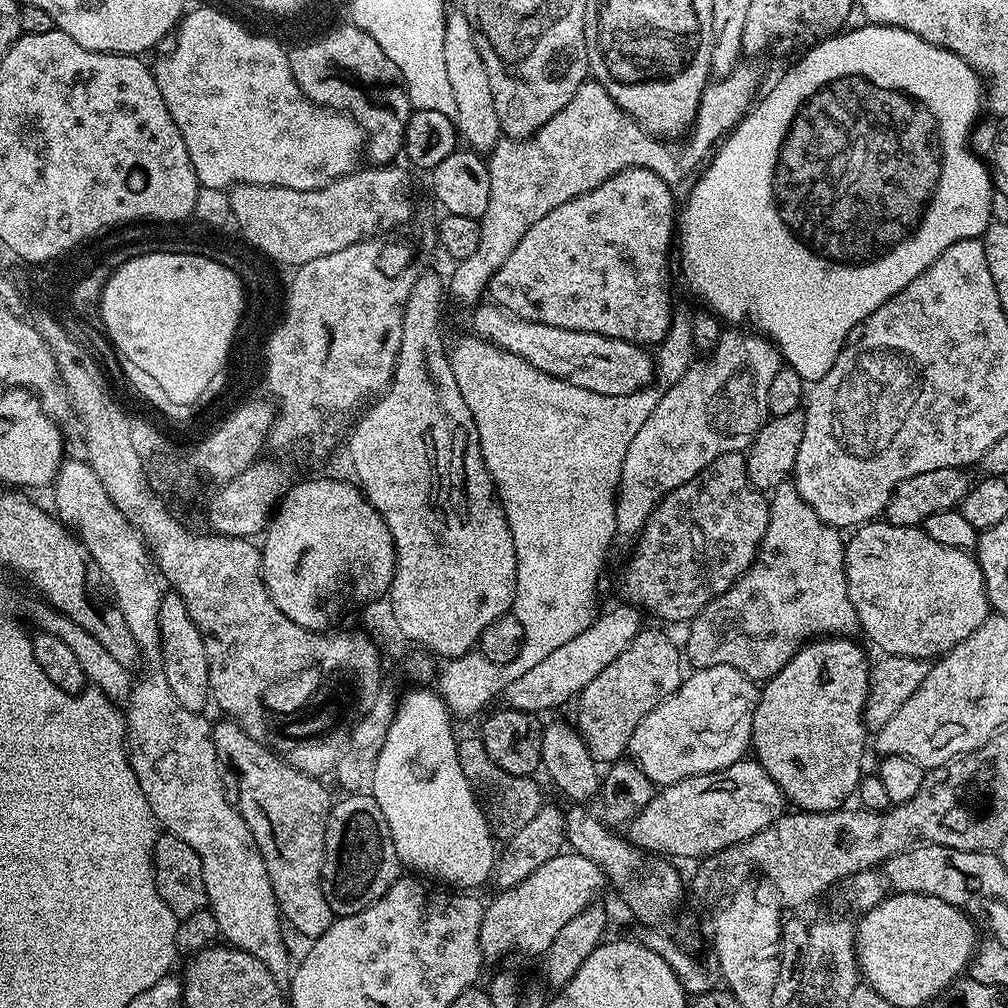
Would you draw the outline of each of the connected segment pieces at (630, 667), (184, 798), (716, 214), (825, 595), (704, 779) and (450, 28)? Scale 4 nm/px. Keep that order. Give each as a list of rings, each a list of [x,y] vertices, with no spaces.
[[[644,626],[634,642],[630,642],[630,646],[622,650],[590,686],[582,689],[574,704],[574,724],[593,760],[611,766],[628,752],[628,743],[634,730],[638,730],[638,722],[678,690],[682,679],[680,660],[682,664],[681,649],[680,652],[676,649],[675,642],[666,633]]]
[[[65,459],[61,463],[54,481],[56,488],[55,515],[61,524],[74,530],[81,544],[88,549],[91,563],[100,567],[102,575],[108,579],[112,592],[116,595],[115,611],[122,614],[124,624],[130,626],[130,634],[134,634],[134,642],[138,642],[143,663],[148,663],[148,669],[141,676],[135,677],[132,693],[126,705],[126,747],[128,761],[138,778],[138,786],[142,786],[142,794],[146,794],[146,802],[150,802],[150,810],[154,810],[156,823],[165,833],[182,838],[194,854],[202,862],[202,882],[206,882],[208,895],[207,907],[212,909],[214,918],[220,927],[220,936],[231,947],[241,948],[258,958],[269,968],[277,978],[283,977],[288,968],[288,948],[284,945],[284,936],[280,933],[282,917],[280,907],[274,898],[274,886],[270,886],[270,878],[266,874],[266,862],[262,862],[262,854],[254,842],[254,834],[250,834],[250,826],[240,816],[240,809],[235,803],[228,801],[224,793],[224,780],[220,777],[222,762],[216,757],[212,741],[212,724],[207,715],[186,710],[178,698],[170,691],[166,683],[166,674],[160,662],[160,623],[158,610],[162,589],[154,567],[152,553],[144,543],[144,537],[120,513],[118,506],[110,502],[110,494],[102,487],[102,478],[94,474],[87,459]]]
[[[866,22],[860,28],[848,28],[835,36],[828,37],[821,44],[815,44],[813,48],[807,49],[800,58],[801,60],[768,93],[766,93],[767,91],[763,93],[763,96],[765,95],[764,101],[762,101],[762,96],[759,103],[724,137],[722,143],[715,149],[710,163],[699,173],[699,175],[701,174],[700,181],[693,186],[692,193],[688,196],[688,201],[682,204],[678,212],[678,260],[680,256],[680,272],[684,275],[684,280],[688,283],[688,288],[694,295],[701,296],[722,319],[729,320],[732,323],[729,325],[740,326],[743,320],[749,320],[756,327],[753,329],[759,335],[771,339],[777,350],[779,350],[783,363],[787,367],[794,369],[805,382],[815,382],[824,377],[824,372],[830,370],[830,366],[834,366],[838,354],[849,343],[850,337],[848,335],[851,334],[852,328],[853,332],[859,329],[864,321],[868,319],[868,316],[874,314],[874,310],[878,310],[878,306],[882,306],[890,298],[894,298],[894,294],[898,294],[903,288],[910,286],[910,282],[914,282],[914,278],[918,278],[918,274],[922,274],[928,269],[946,249],[954,246],[954,242],[983,237],[984,232],[988,229],[988,225],[993,223],[994,220],[994,216],[992,216],[994,185],[988,169],[984,166],[984,161],[969,147],[970,137],[974,131],[974,125],[977,123],[976,115],[980,112],[982,77],[962,57],[959,57],[958,54],[954,54],[948,49],[942,49],[936,45],[932,45],[929,40],[923,40],[922,37],[914,34],[910,30]]]
[[[785,482],[779,484],[771,493],[768,500],[768,525],[766,526],[766,534],[762,538],[760,548],[756,551],[756,558],[743,576],[736,579],[736,583],[731,584],[721,596],[714,598],[714,602],[710,602],[702,609],[698,615],[692,619],[687,625],[688,628],[688,652],[686,648],[686,660],[692,663],[693,669],[709,668],[710,666],[734,666],[734,670],[738,670],[742,674],[746,674],[753,682],[766,682],[774,674],[778,674],[782,670],[782,666],[786,664],[789,658],[800,651],[805,644],[817,638],[848,638],[859,629],[860,623],[856,617],[854,606],[850,602],[850,594],[846,586],[846,576],[844,574],[844,546],[845,541],[840,540],[841,533],[837,529],[831,528],[826,522],[822,522],[818,518],[818,514],[814,514],[814,510],[803,500],[798,494],[795,483]]]
[[[745,758],[717,772],[663,785],[646,810],[626,825],[626,838],[640,851],[661,858],[696,860],[723,848],[735,849],[785,811],[786,801],[774,778],[754,758]]]
[[[463,10],[449,11],[444,17],[443,54],[446,61],[446,74],[454,93],[456,129],[459,137],[473,151],[486,154],[492,150],[502,133],[498,114],[491,93],[490,76],[482,63],[474,42],[474,30],[468,21],[468,13]]]

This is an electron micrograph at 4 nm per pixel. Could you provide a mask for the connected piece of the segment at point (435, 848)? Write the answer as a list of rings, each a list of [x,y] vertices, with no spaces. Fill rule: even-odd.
[[[416,686],[413,692],[399,697],[396,717],[372,771],[370,795],[378,802],[382,818],[386,818],[390,838],[394,838],[394,850],[409,873],[452,890],[476,890],[479,884],[487,880],[489,883],[498,859],[498,848],[480,803],[459,766],[458,740],[452,737],[454,717],[439,694],[424,688],[427,687]]]

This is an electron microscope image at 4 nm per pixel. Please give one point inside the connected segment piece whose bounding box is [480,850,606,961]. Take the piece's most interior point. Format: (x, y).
(529, 916)

